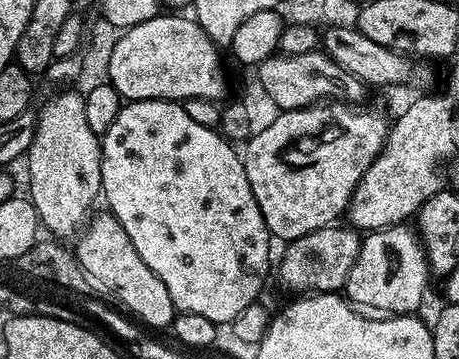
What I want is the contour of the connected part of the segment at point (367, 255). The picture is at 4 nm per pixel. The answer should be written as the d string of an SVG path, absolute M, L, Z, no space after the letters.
M399 225L397 227L385 227L379 231L371 231L365 236L365 238L363 238L362 249L356 257L356 265L352 265L352 273L348 273L348 277L346 278L346 285L344 288L345 298L349 299L351 303L362 309L370 309L366 307L375 307L375 309L378 310L375 312L389 313L390 315L413 315L419 310L417 307L421 305L422 298L424 298L426 295L426 286L429 285L430 279L432 280L432 272L430 269L430 261L426 254L426 249L422 245L421 238L419 238L419 236L415 234L413 230L410 232L408 228L409 226L406 225Z

